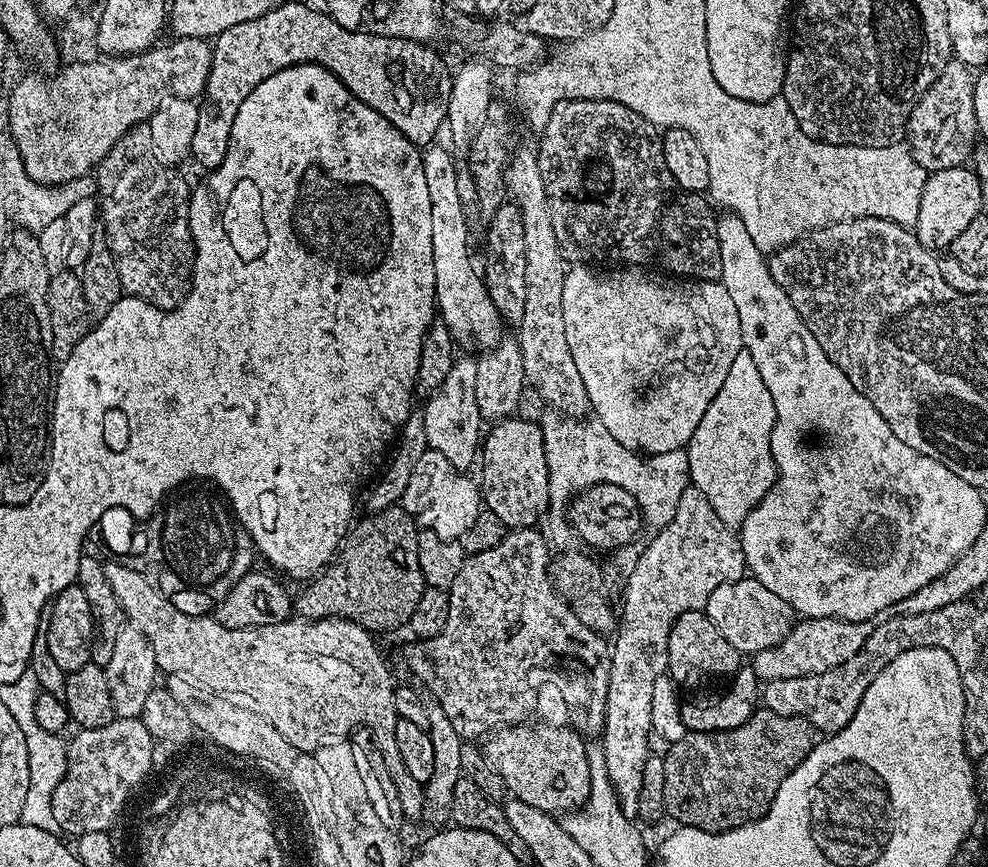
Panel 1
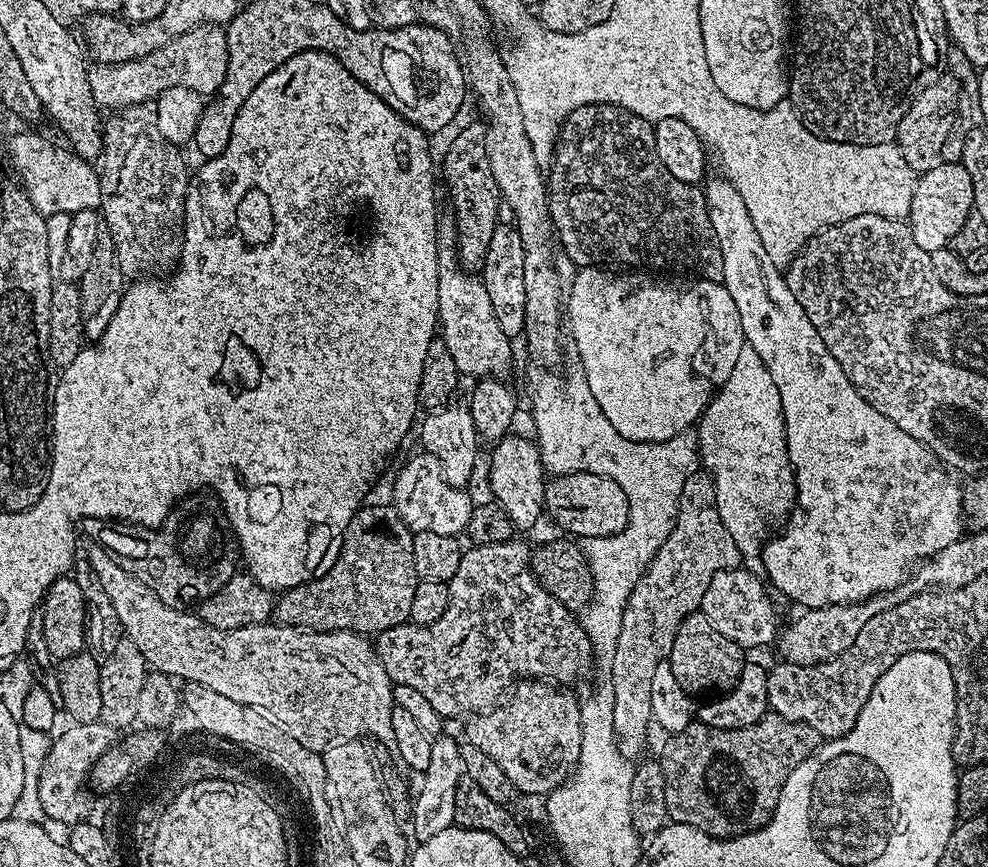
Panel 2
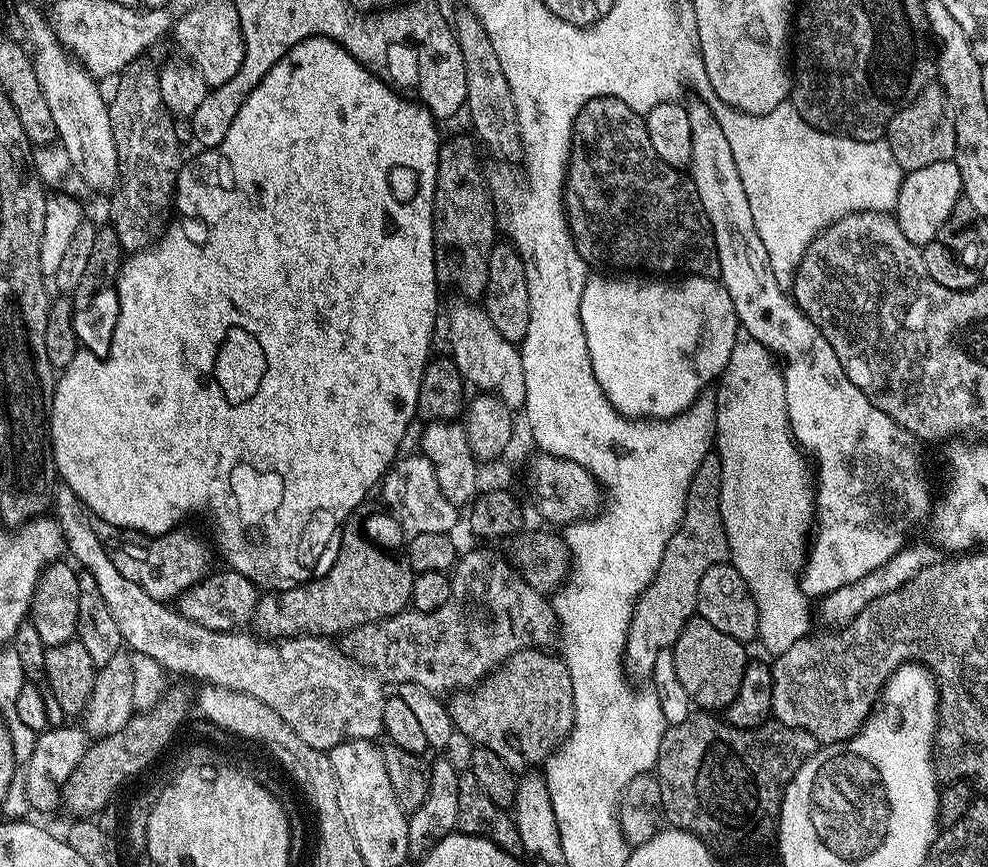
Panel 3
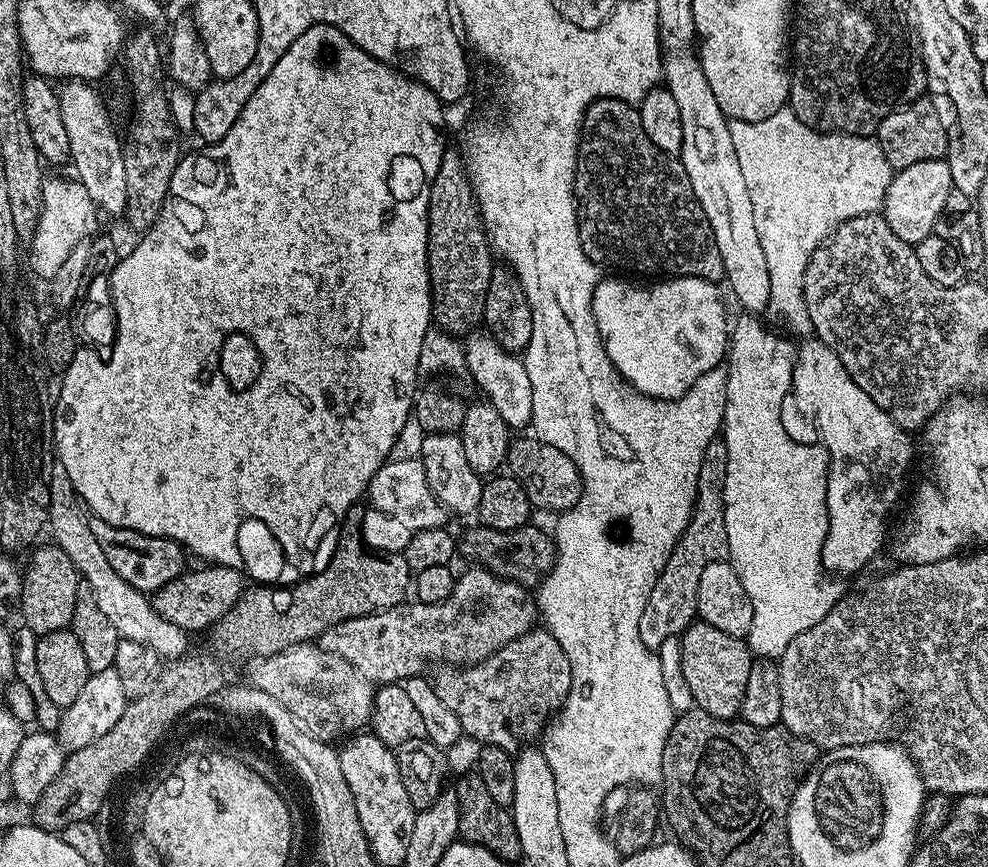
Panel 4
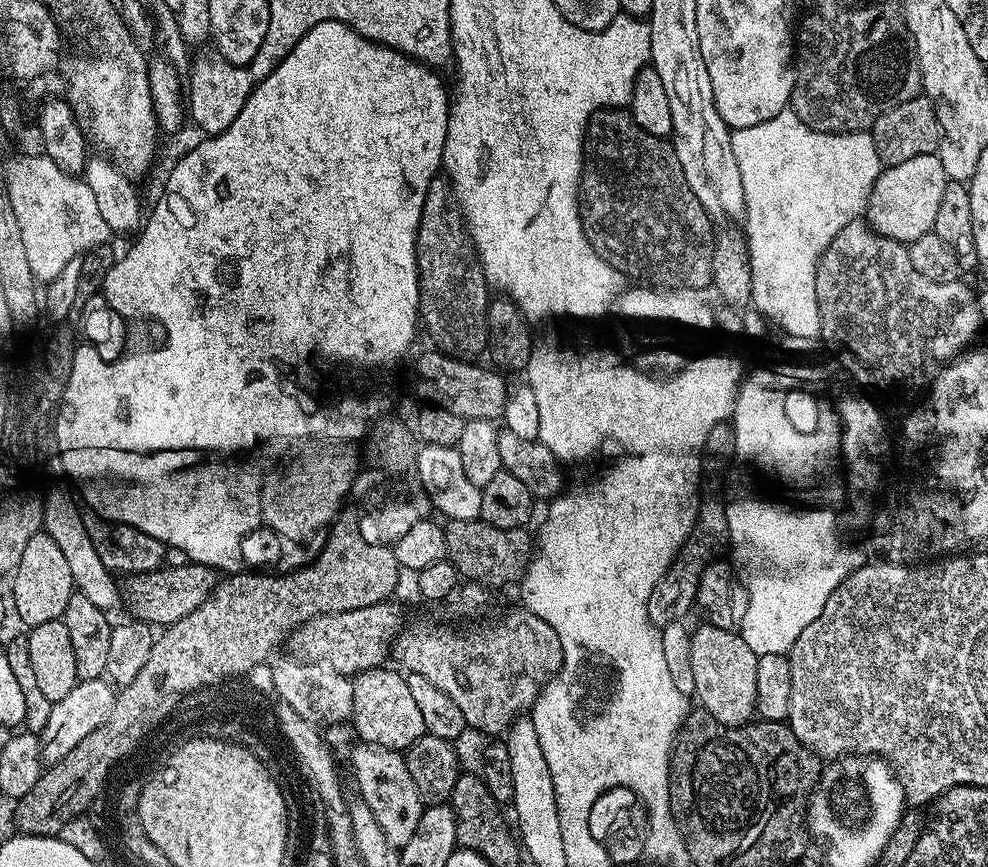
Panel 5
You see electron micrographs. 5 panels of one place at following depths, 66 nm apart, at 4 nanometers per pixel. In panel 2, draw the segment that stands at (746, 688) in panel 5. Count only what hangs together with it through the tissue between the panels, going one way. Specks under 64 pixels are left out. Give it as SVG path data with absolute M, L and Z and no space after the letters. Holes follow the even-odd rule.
M703 614L687 616L678 626L678 634L674 638L674 646L666 661L674 670L674 678L678 678L678 686L693 698L699 698L703 692L721 694L729 692L738 682L738 674L742 674L742 666L746 663L745 649L739 648L723 634L718 634Z

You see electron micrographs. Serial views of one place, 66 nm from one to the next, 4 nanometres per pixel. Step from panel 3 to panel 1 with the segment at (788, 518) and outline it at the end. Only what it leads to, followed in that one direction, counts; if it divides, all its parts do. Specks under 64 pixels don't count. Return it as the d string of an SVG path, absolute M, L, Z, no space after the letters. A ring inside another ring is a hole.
M743 350L730 365L726 380L718 394L714 394L714 402L710 402L706 414L702 414L702 422L698 422L698 430L694 430L686 449L691 487L702 490L706 498L710 498L714 514L718 514L718 518L722 518L722 522L726 522L733 530L739 529L746 514L750 514L750 510L754 510L754 506L758 506L758 502L762 502L764 495L776 485L776 462L771 450L775 421L774 398L770 398L770 390L766 390L766 382L762 382L762 374L758 374L754 358L750 358L750 354Z

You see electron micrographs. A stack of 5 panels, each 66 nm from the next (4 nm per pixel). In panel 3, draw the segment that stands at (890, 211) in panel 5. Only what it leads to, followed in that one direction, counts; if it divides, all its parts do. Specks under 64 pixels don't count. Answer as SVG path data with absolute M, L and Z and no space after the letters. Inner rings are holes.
M955 159L933 162L930 166L922 166L922 170L907 173L898 190L898 202L894 209L902 234L906 234L906 238L917 246L933 243L950 218L954 206L962 199L963 191L962 174L958 174Z

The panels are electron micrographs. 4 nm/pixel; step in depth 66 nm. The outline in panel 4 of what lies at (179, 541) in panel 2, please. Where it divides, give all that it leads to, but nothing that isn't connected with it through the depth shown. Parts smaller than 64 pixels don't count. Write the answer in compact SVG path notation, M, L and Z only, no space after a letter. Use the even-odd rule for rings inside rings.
M94 515L87 517L88 529L94 538L98 538L98 546L102 546L102 554L106 554L106 562L130 586L134 586L138 591L151 594L166 586L168 580L178 578L186 571L184 564L185 549L177 540L168 540L164 536L147 536L141 532L135 532L129 528L120 528L117 524L107 524L102 522L102 518Z

